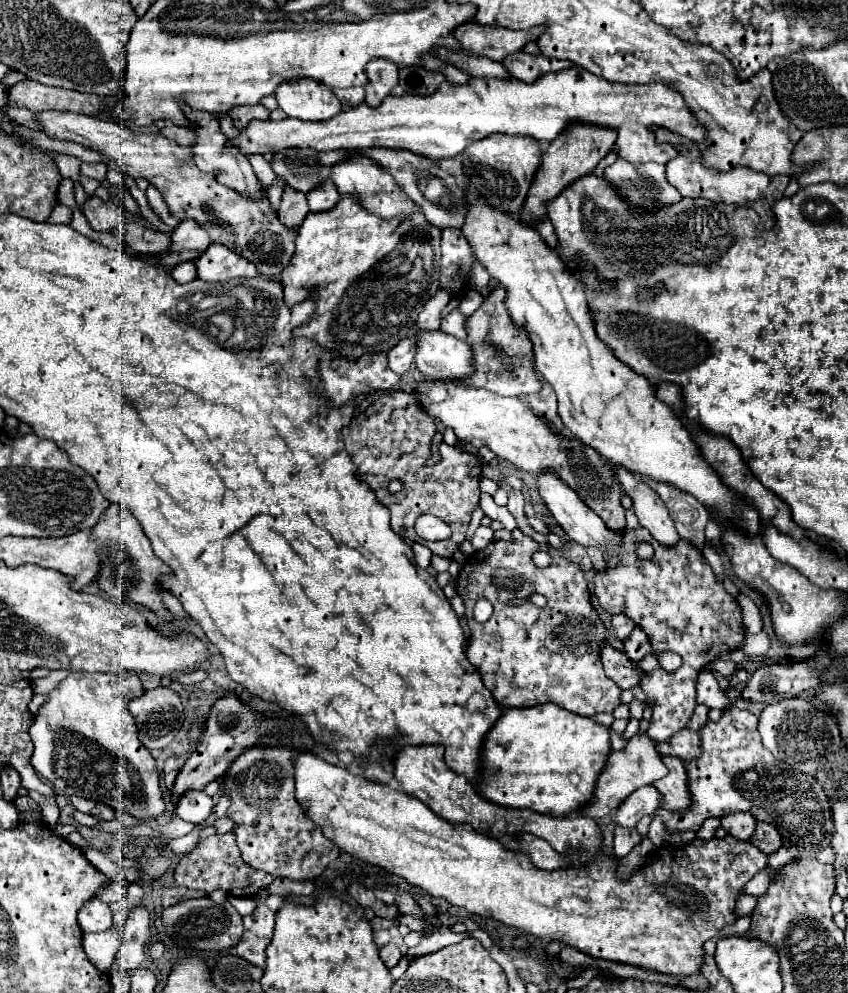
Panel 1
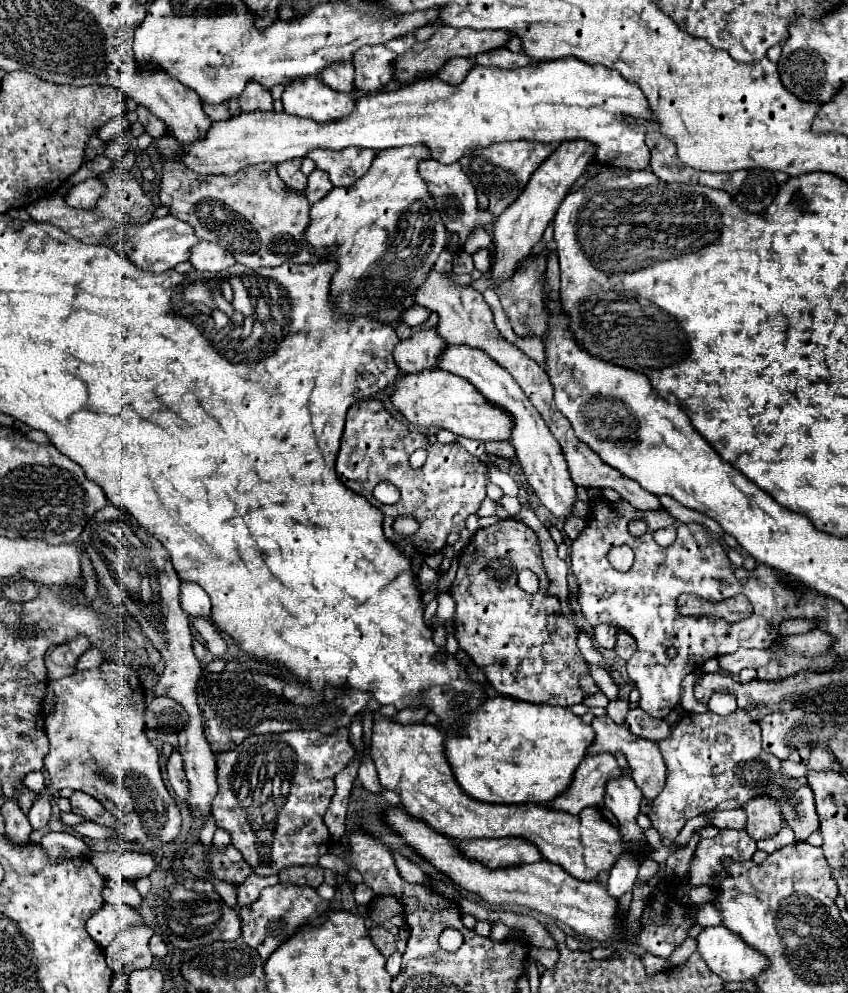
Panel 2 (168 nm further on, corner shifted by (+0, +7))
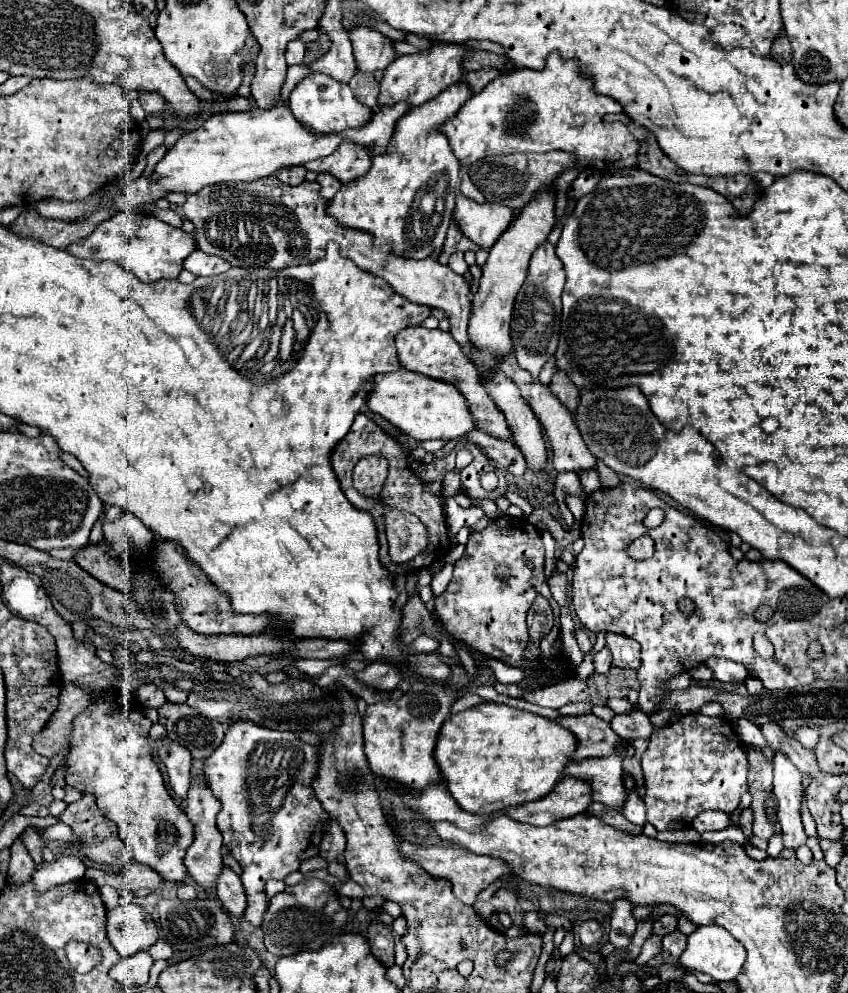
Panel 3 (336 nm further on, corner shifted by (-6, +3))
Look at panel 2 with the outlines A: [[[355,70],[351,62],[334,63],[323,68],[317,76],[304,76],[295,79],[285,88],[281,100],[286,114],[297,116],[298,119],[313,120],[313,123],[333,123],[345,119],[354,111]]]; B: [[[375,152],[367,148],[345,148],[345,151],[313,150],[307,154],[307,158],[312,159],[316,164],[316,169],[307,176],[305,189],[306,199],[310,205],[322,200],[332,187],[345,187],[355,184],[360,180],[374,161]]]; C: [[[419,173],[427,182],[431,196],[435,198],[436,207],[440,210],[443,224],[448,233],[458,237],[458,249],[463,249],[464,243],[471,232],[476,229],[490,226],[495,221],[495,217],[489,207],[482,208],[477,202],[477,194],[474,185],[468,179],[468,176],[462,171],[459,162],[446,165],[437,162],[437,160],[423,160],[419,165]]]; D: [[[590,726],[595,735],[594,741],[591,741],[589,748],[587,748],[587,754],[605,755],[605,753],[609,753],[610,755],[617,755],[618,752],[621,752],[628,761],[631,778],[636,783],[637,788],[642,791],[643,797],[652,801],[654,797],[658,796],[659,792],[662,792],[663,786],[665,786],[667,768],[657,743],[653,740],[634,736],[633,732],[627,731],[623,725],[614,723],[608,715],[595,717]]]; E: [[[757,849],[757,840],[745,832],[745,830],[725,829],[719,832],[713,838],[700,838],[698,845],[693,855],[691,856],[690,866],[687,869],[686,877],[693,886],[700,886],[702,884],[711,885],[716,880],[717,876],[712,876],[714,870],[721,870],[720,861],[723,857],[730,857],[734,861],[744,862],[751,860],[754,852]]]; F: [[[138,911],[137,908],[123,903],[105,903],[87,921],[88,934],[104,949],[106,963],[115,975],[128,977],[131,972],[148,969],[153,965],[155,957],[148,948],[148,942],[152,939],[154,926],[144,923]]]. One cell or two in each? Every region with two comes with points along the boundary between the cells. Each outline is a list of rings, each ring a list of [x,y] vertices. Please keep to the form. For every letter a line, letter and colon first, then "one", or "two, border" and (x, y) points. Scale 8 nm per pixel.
A: two, border (318, 77), (329, 87), (352, 94)
B: two, border (316, 169), (321, 169), (328, 176), (333, 186)
C: one
D: one
E: one
F: two, border (143, 922), (125, 926), (105, 949)

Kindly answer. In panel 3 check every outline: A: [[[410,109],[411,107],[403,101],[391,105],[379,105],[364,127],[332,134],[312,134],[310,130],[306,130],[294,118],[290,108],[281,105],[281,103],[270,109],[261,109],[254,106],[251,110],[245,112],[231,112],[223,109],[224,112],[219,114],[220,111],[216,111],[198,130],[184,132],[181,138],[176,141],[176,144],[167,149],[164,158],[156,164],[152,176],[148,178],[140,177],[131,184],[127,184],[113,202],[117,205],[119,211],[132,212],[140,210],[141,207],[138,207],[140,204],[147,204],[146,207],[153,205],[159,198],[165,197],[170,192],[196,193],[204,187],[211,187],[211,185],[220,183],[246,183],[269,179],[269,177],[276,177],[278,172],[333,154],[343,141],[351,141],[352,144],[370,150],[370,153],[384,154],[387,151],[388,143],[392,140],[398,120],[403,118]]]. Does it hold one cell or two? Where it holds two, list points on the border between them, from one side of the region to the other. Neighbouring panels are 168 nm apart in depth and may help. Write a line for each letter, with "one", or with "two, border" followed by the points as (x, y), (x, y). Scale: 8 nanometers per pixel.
A: one

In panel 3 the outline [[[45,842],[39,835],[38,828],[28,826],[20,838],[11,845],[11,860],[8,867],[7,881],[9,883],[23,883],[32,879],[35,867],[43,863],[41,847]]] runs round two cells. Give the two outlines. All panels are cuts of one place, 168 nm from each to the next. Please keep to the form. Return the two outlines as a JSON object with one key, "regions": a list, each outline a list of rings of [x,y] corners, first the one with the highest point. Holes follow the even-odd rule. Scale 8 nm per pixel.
{"regions":[[[[28,826],[22,832],[21,838],[26,849],[28,849],[29,855],[32,856],[32,859],[34,860],[35,867],[39,867],[39,865],[43,863],[41,847],[45,842],[43,839],[41,839],[38,828],[35,828],[34,826]]],[[[21,837],[14,840],[10,850],[11,860],[6,880],[9,883],[23,883],[32,879],[32,875],[35,872],[35,863]]]]}

